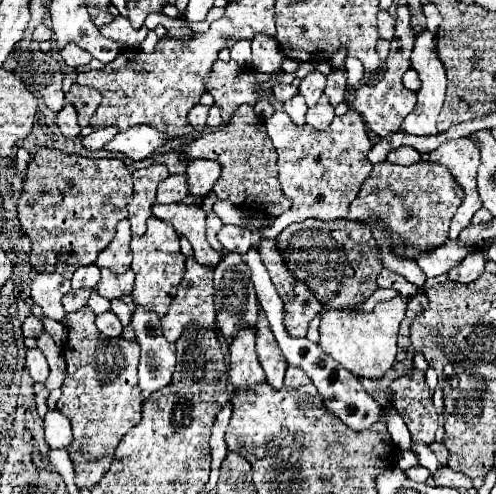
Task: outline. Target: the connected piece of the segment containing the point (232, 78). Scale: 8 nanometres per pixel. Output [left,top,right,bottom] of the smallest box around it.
[206,59,278,123]

